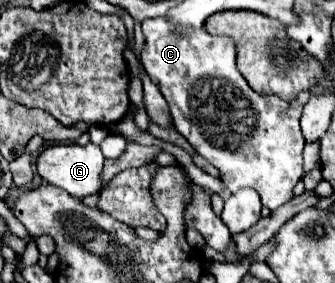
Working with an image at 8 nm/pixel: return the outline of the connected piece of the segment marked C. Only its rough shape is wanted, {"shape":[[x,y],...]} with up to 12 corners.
{"shape":[[146,20],[174,128],[270,210],[302,176],[302,104],[256,94],[234,40]]}

